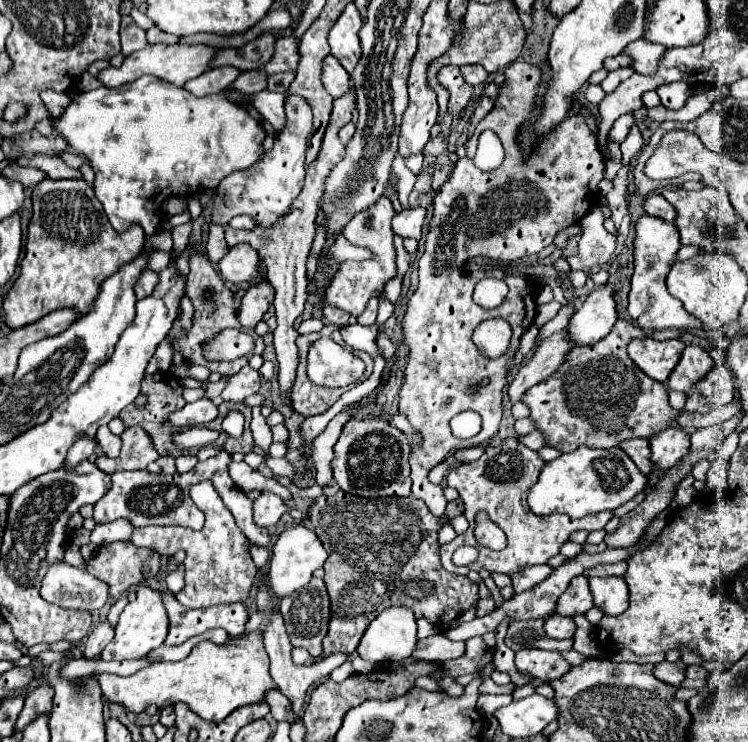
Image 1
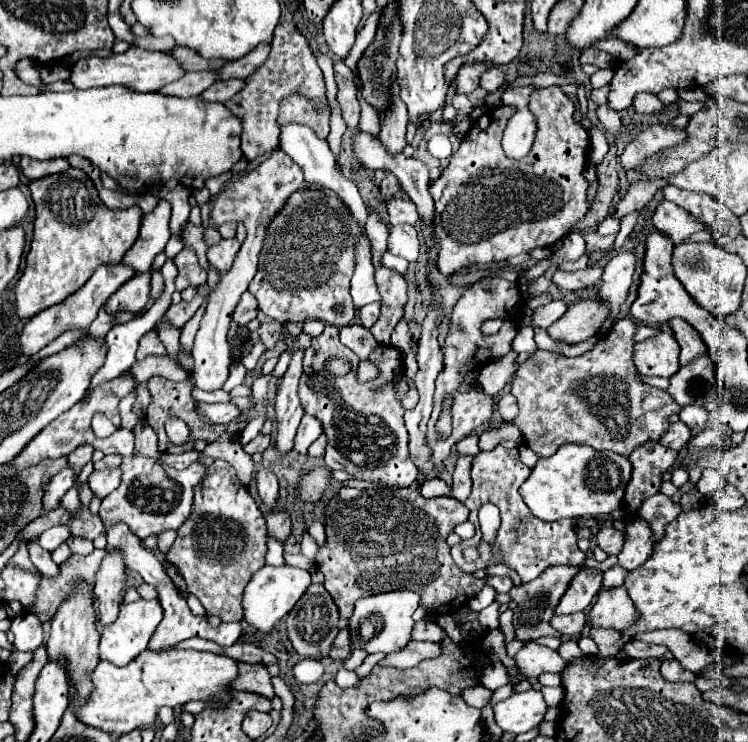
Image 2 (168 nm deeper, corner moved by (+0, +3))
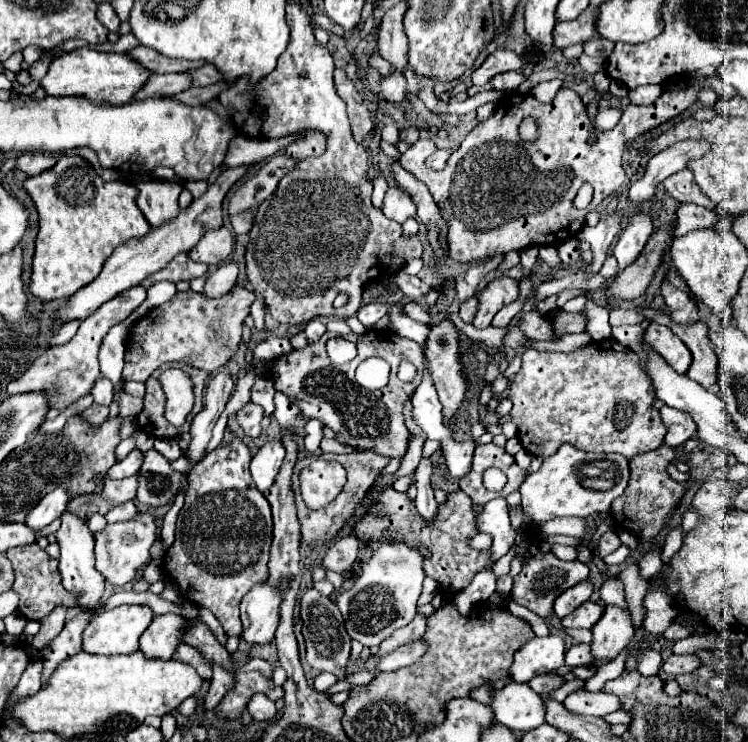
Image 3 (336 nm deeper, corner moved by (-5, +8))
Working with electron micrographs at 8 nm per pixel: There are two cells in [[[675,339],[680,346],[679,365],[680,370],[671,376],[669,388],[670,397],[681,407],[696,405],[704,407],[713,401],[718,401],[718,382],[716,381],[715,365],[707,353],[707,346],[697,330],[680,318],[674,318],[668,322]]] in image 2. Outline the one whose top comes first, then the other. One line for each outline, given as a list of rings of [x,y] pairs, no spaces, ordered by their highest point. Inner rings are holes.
[[[674,318],[668,322],[668,325],[680,346],[680,369],[688,366],[688,364],[693,362],[693,359],[700,358],[700,356],[707,353],[705,342],[703,342],[697,330],[685,322],[685,320]]]
[[[704,354],[673,374],[667,392],[681,407],[687,405],[704,407],[710,402],[717,402],[718,382],[711,357]]]

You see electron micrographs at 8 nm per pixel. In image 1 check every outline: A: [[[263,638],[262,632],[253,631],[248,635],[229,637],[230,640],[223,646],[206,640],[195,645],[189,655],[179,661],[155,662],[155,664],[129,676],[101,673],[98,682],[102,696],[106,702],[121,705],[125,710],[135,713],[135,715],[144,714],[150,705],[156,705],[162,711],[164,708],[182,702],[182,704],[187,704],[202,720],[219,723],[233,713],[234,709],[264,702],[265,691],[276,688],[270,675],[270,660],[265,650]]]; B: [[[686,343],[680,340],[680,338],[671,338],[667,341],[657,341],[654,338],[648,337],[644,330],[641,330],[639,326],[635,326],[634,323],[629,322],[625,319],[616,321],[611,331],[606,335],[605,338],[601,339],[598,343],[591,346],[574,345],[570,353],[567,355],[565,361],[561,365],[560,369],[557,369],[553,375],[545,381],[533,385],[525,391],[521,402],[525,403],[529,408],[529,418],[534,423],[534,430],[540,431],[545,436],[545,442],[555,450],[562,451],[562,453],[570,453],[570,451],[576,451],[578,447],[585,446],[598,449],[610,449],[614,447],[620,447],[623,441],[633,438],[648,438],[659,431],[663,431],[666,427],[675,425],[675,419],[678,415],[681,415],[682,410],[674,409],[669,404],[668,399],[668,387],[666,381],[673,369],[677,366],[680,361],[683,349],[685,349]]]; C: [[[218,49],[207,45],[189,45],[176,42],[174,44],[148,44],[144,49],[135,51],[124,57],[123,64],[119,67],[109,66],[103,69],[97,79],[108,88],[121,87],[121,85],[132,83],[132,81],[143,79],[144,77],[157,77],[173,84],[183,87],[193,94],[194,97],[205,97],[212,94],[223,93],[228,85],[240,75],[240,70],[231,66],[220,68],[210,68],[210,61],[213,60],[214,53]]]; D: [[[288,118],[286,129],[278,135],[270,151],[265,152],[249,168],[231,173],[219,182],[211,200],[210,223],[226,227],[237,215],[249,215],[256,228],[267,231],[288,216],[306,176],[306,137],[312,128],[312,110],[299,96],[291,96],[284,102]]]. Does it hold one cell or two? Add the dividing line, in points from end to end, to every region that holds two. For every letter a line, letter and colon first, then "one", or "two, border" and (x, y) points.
A: one
B: two, border (645, 335), (635, 337), (627, 345), (628, 356), (646, 374), (654, 380), (665, 384)
C: two, border (209, 68), (187, 80), (183, 86)
D: one

